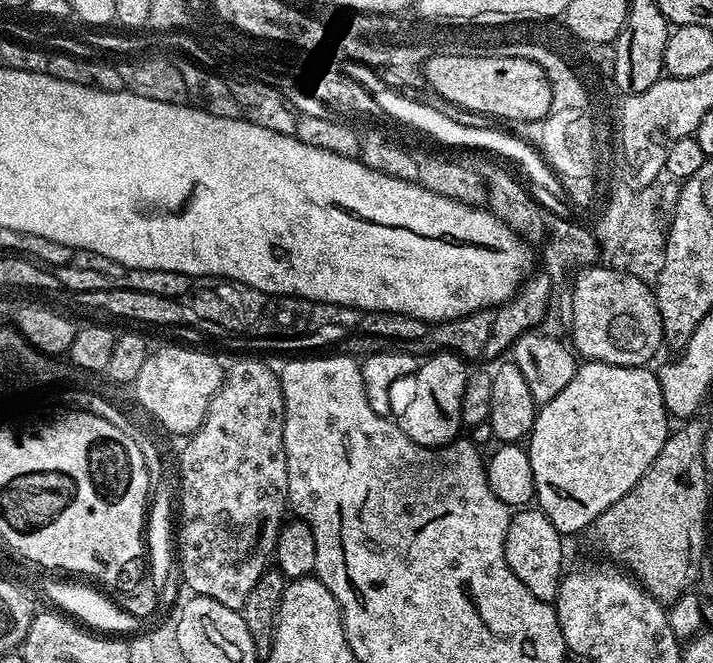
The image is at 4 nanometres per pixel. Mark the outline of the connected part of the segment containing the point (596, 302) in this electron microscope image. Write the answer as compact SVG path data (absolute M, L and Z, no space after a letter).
M588 266L583 270L577 271L575 276L576 281L572 284L572 340L570 339L570 344L577 357L583 358L585 361L601 360L607 364L617 364L618 366L626 366L627 368L639 368L647 365L649 363L648 359L650 359L659 348L662 348L664 344L662 314L658 310L655 291L653 291L647 283L644 283L643 280L639 280L638 277L631 276L626 272L620 272L618 269L609 266Z

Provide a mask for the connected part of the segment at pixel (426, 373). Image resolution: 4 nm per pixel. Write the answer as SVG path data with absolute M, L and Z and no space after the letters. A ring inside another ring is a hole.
M440 350L421 363L410 376L403 376L390 390L391 415L394 423L423 448L442 448L461 435L462 390L468 381L465 361L451 351Z

